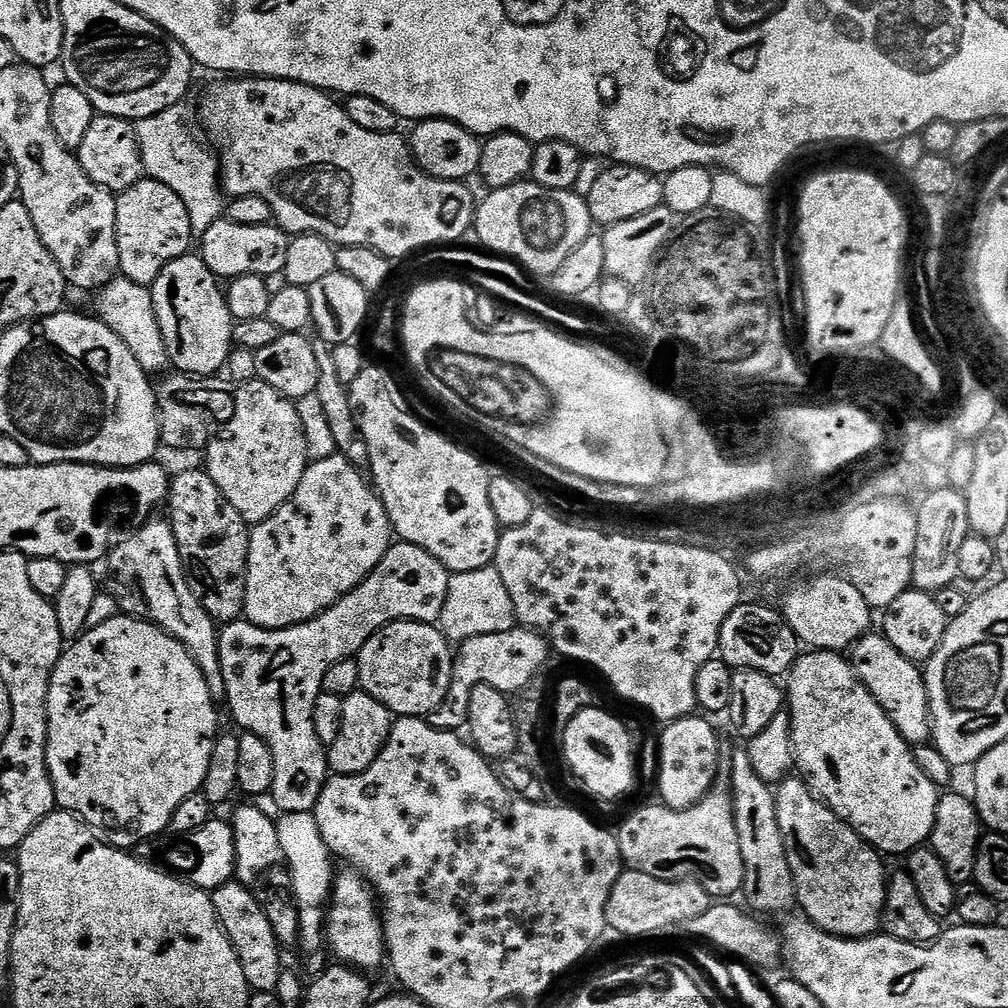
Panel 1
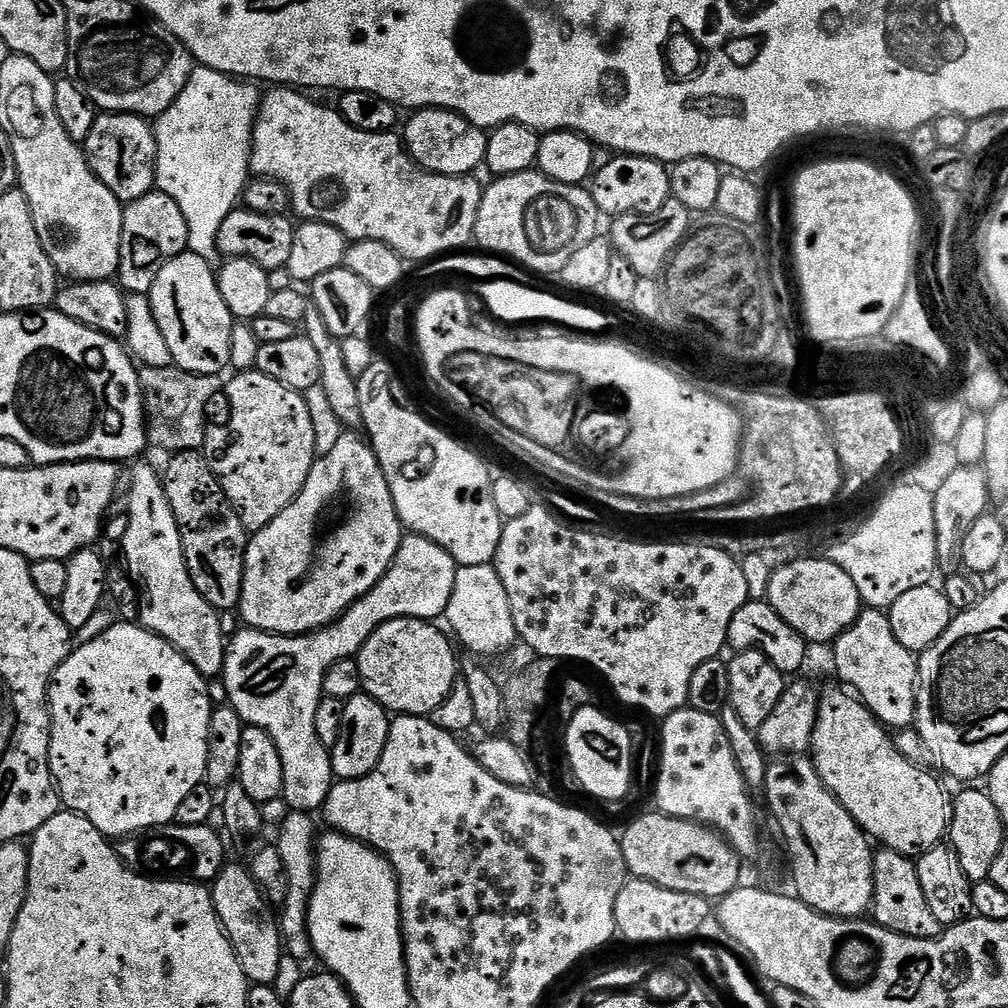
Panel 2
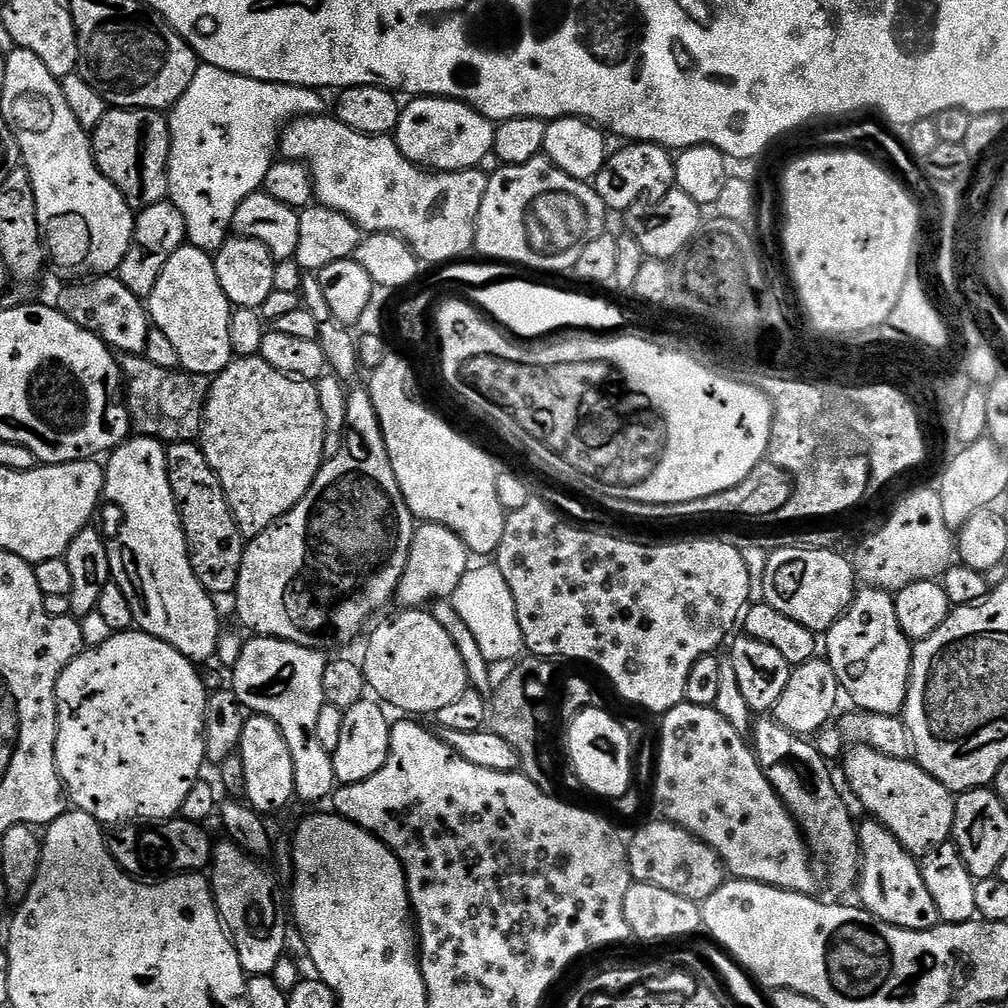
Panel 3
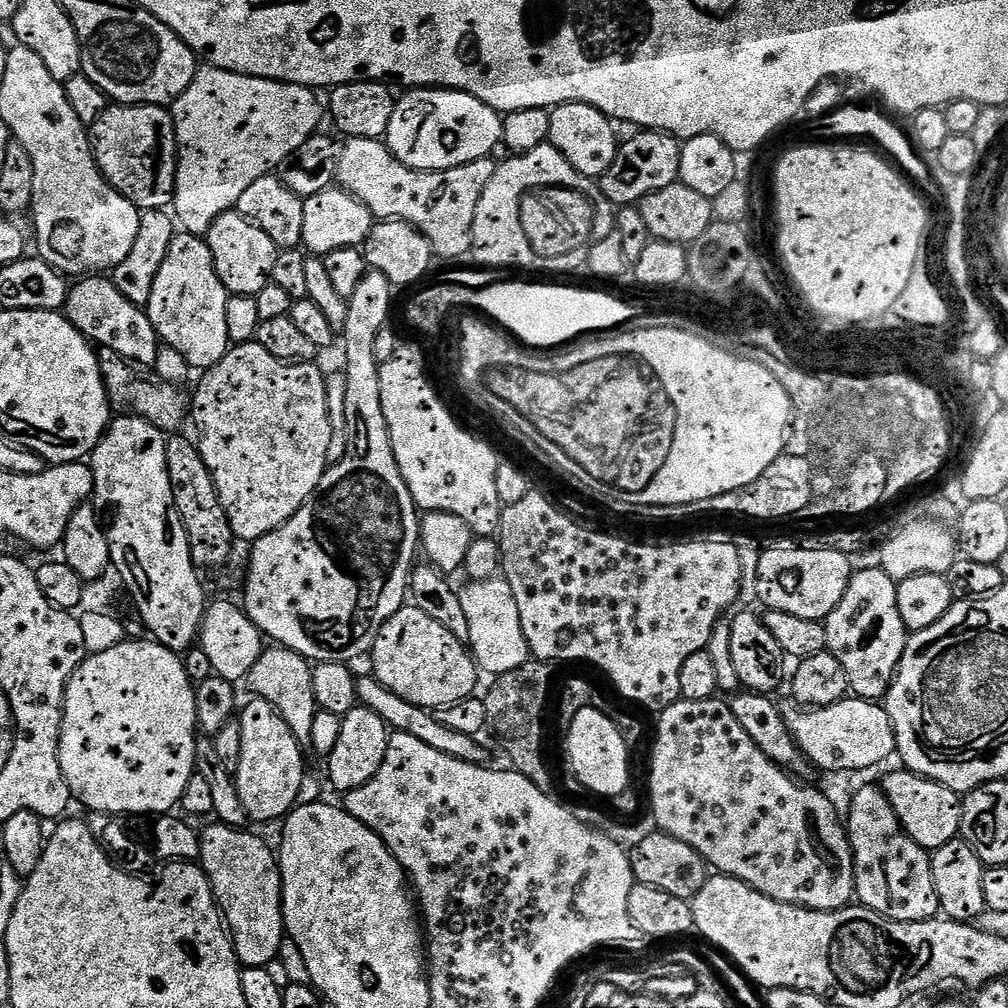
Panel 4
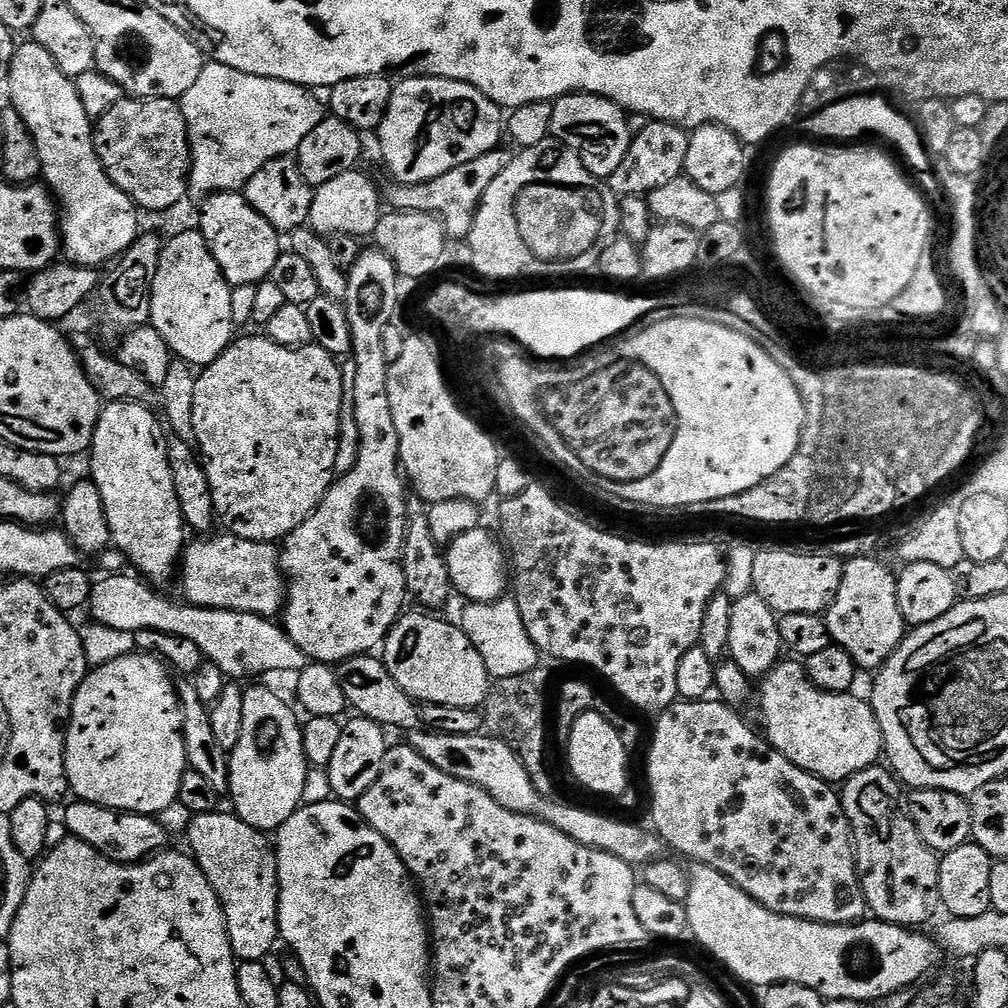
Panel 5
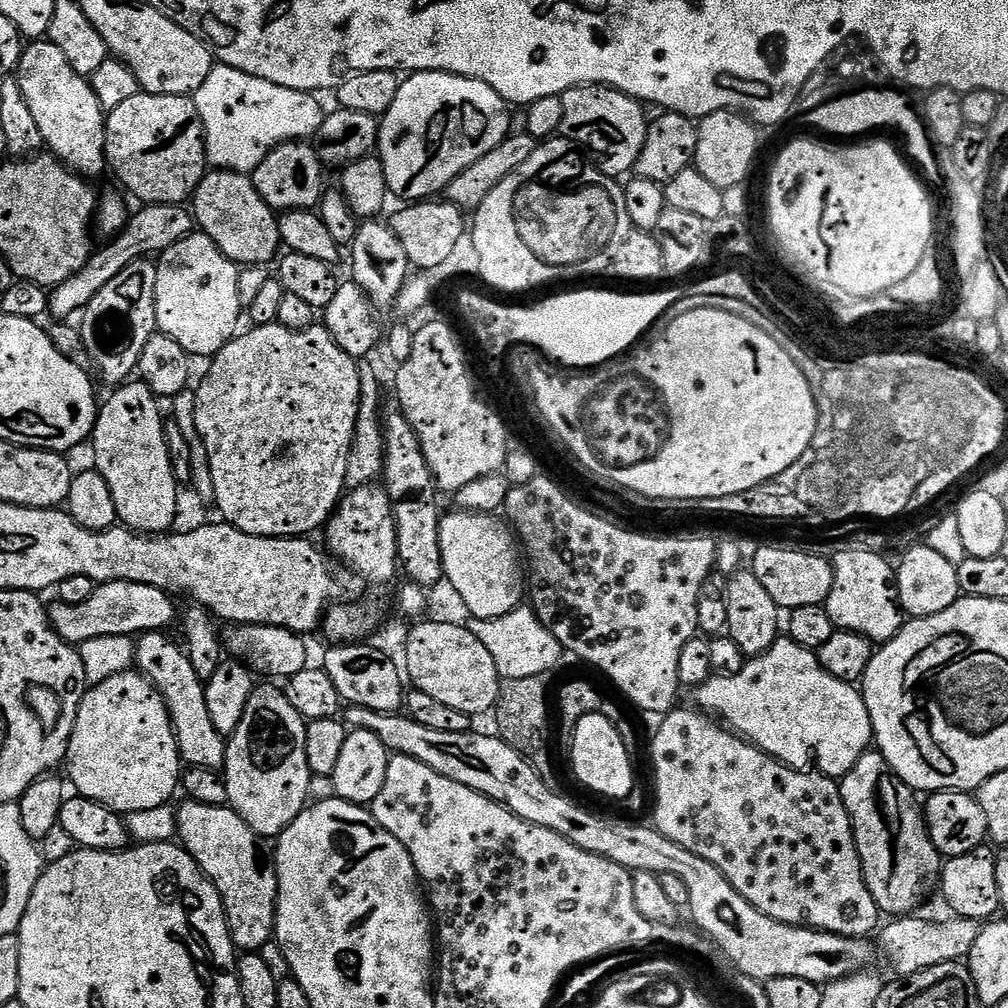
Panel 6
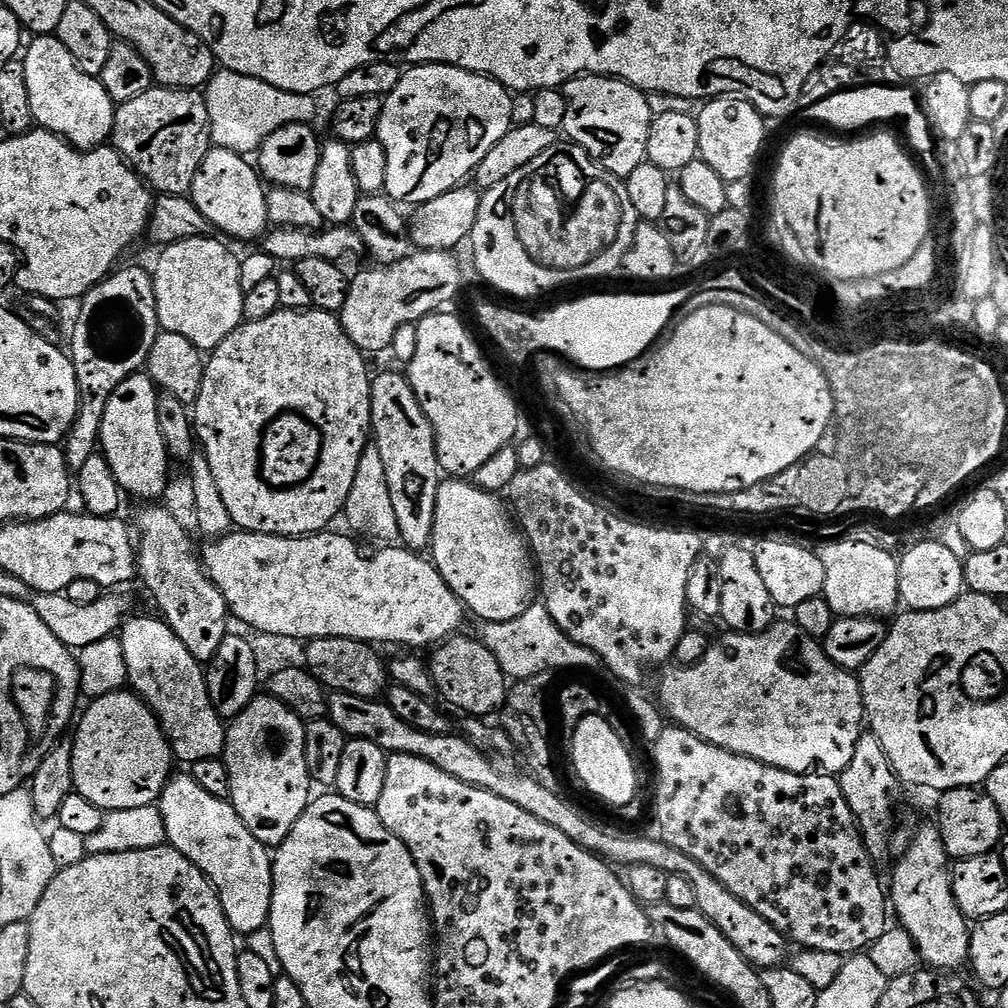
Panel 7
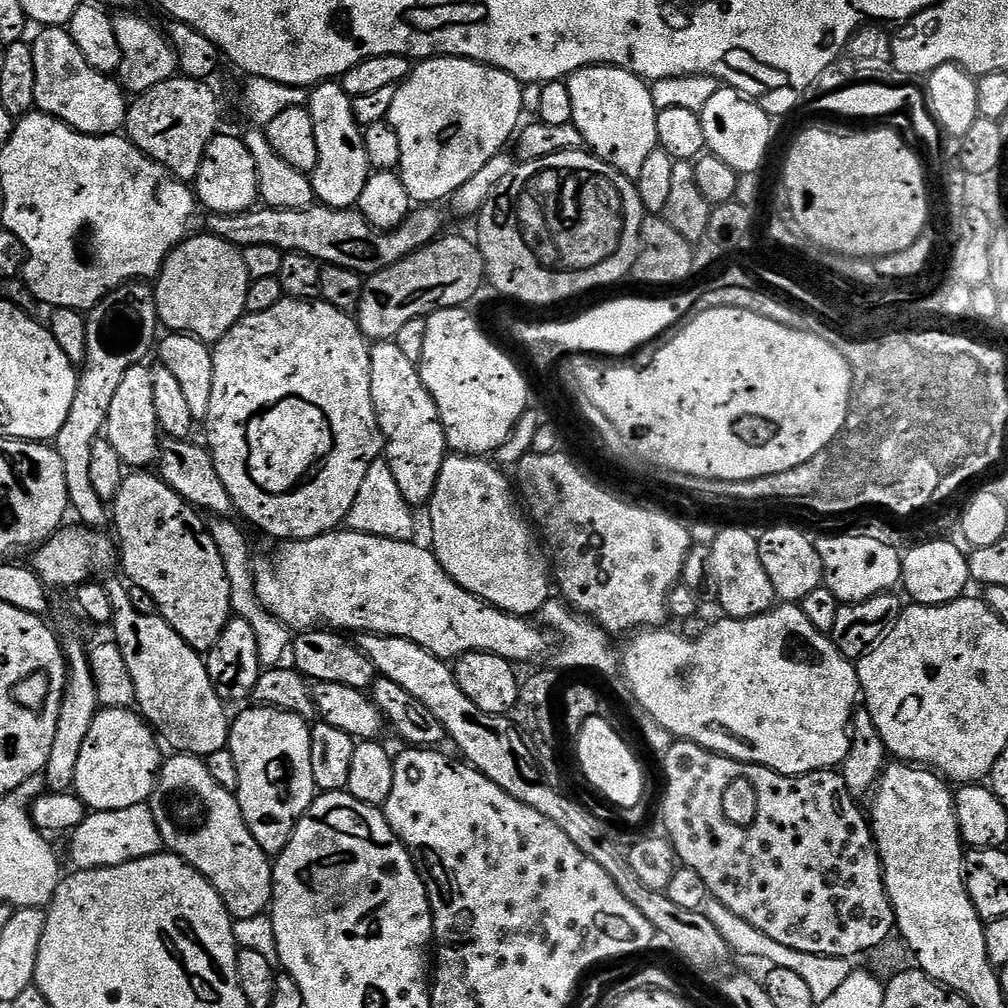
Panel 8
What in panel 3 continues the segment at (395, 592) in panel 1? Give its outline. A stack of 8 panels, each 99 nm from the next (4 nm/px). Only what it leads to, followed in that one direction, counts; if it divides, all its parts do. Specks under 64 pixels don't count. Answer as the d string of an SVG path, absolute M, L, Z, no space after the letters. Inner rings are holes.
M421 523L410 542L408 565L396 587L395 599L401 600L401 605L416 610L421 606L451 597L453 590L462 582L462 574L470 567L470 553L467 546L454 534L454 530L446 530L446 526ZM253 635L245 639L242 654L230 669L230 687L241 706L249 713L270 718L282 730L290 758L294 758L295 799L308 804L327 801L338 787L332 753L318 743L318 713L325 704L322 674L326 674L328 661L321 649L275 640L273 636Z

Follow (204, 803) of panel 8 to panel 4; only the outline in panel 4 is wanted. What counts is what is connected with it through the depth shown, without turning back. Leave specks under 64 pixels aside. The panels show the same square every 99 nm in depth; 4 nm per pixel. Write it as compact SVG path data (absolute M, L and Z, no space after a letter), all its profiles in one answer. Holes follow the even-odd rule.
M212 822L208 829L203 829L200 832L200 858L199 865L204 869L206 878L210 882L212 892L216 896L216 903L222 913L222 919L230 933L232 948L236 952L236 959L240 961L244 968L266 968L271 960L277 959L281 955L280 947L283 946L284 940L286 944L286 929L284 927L284 887L282 886L282 878L280 877L280 862L277 853L263 840L260 836L255 836L254 833L248 832L244 828L232 828L228 824Z

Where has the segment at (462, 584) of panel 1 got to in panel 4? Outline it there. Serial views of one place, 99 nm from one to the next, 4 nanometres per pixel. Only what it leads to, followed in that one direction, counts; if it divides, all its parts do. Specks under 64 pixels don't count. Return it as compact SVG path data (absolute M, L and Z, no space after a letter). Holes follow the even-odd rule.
M502 578L474 580L459 589L462 611L470 626L466 644L481 673L489 672L495 678L518 670L530 658L526 634L522 634L522 618L518 618L518 602L514 602L514 590Z

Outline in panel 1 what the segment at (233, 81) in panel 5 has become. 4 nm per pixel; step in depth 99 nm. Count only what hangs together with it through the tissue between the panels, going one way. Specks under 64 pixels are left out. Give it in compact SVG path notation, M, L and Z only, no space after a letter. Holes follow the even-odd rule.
M179 107L167 108L150 118L135 121L136 137L142 154L144 176L162 182L162 186L170 186L170 190L182 198L190 214L193 233L202 234L210 230L215 220L221 219L226 208L225 201L220 201L220 162L215 151L212 153L206 145L196 141L180 111Z

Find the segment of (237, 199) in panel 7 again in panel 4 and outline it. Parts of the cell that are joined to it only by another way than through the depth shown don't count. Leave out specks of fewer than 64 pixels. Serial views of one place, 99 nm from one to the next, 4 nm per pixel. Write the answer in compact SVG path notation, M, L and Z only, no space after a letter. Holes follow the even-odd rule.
M233 210L223 212L213 222L206 233L206 239L210 246L210 254L214 254L214 266L218 270L218 278L231 295L256 297L269 284L278 249L270 234L266 234L266 230L258 230L254 222L242 218L240 212Z

